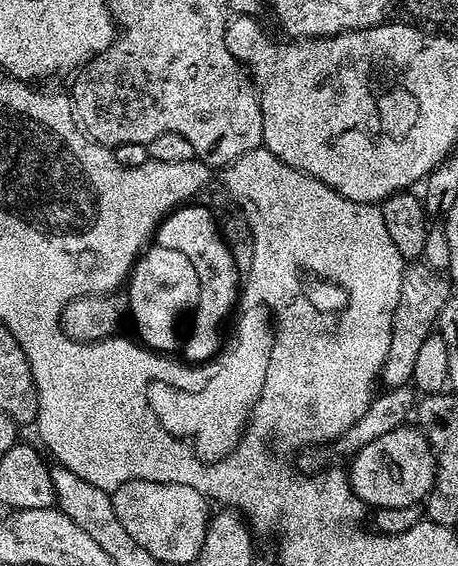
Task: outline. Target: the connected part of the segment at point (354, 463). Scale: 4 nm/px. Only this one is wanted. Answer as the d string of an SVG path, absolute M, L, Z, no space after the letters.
M411 424L393 428L377 440L369 440L349 462L353 492L371 508L405 508L420 505L435 483L435 454L423 431Z

